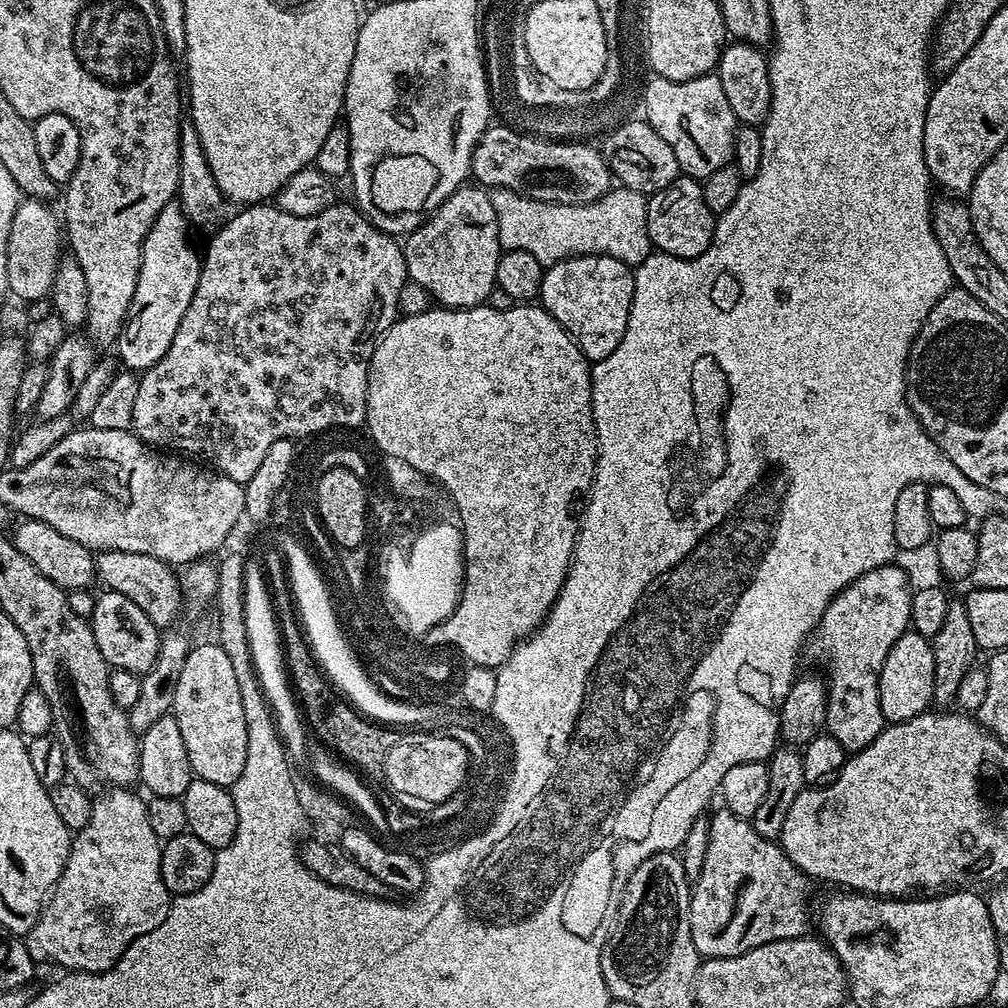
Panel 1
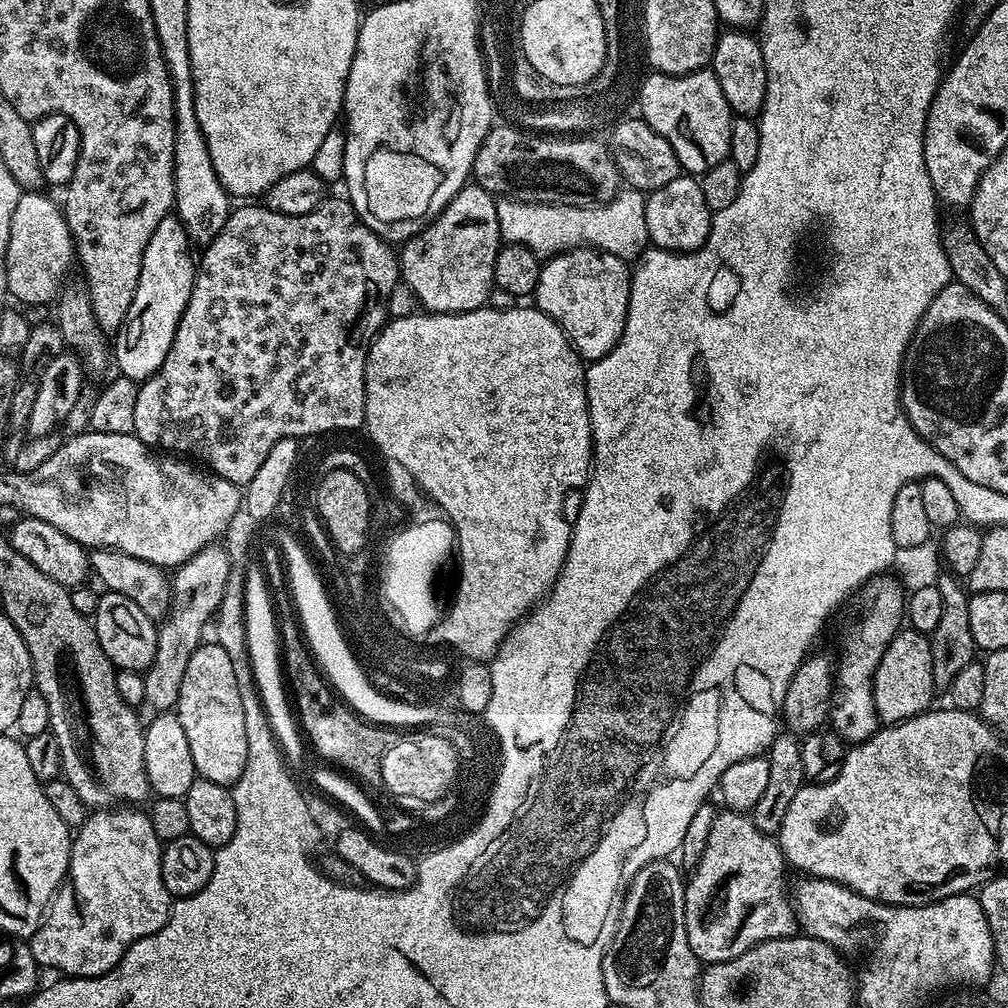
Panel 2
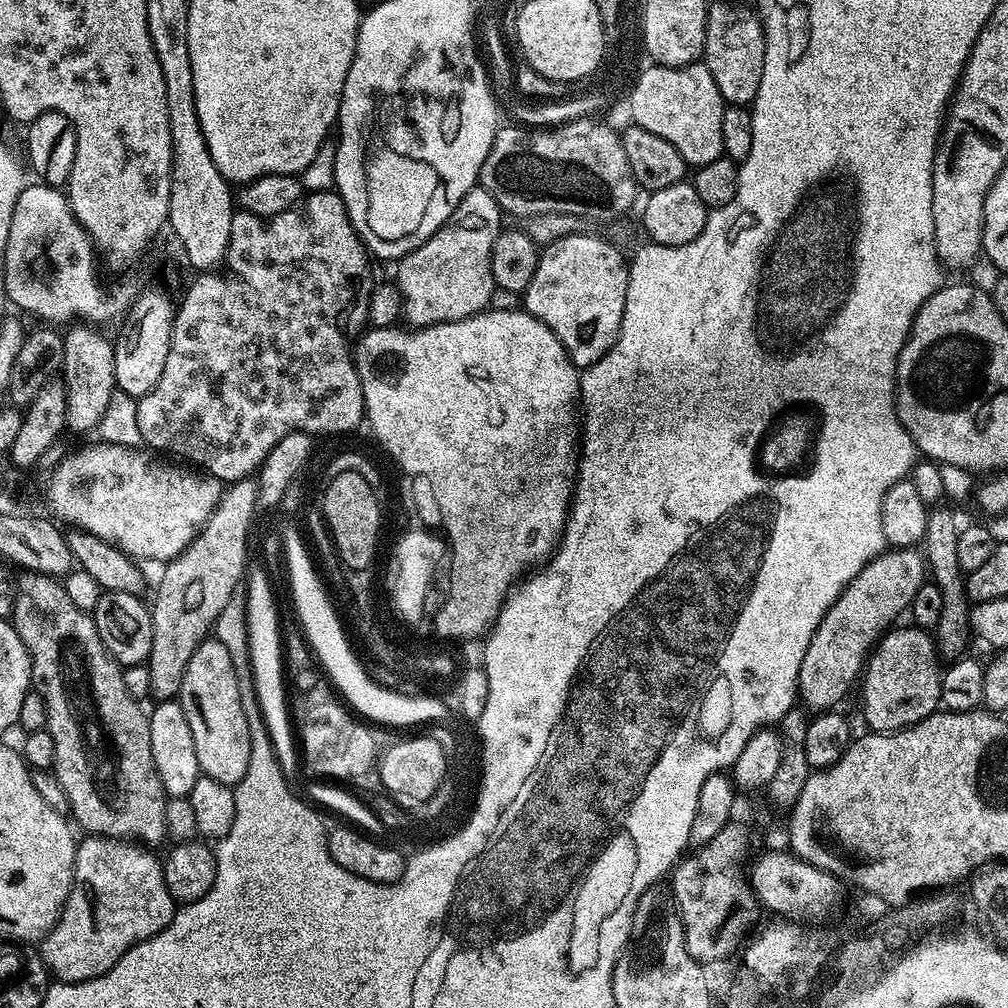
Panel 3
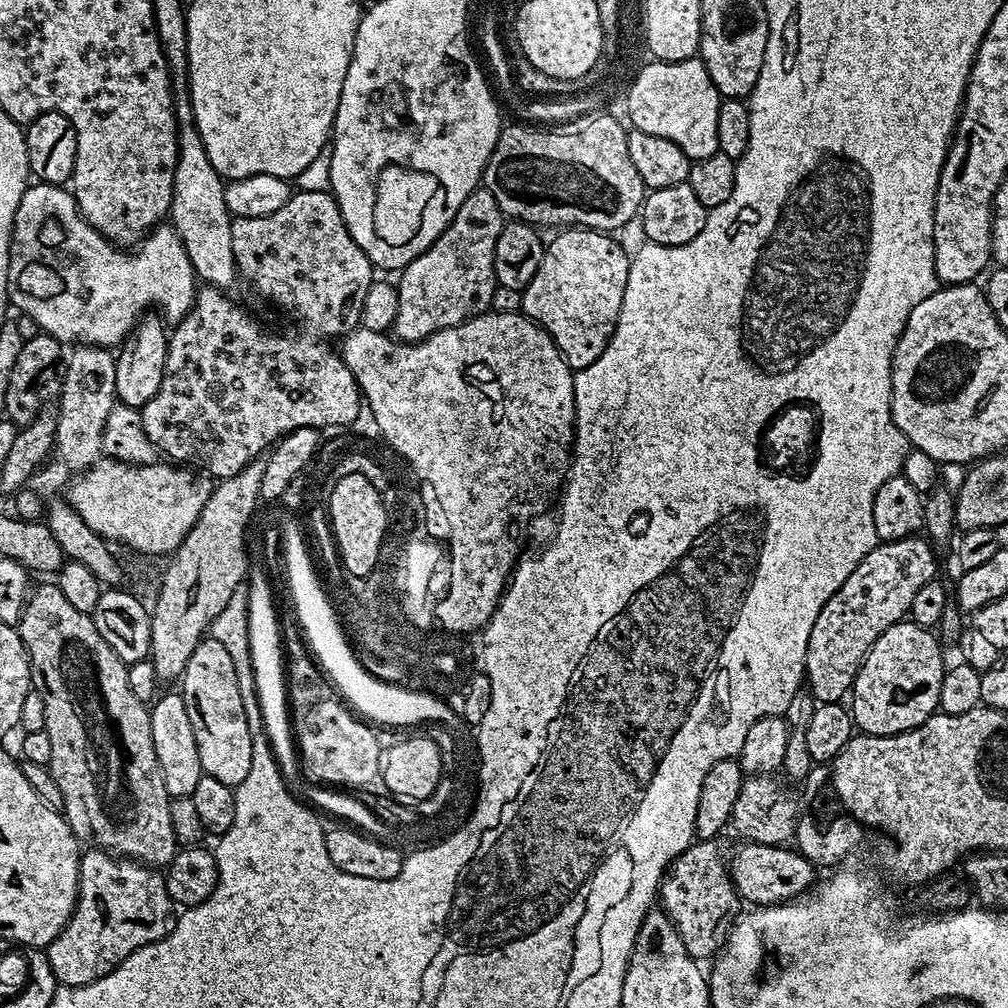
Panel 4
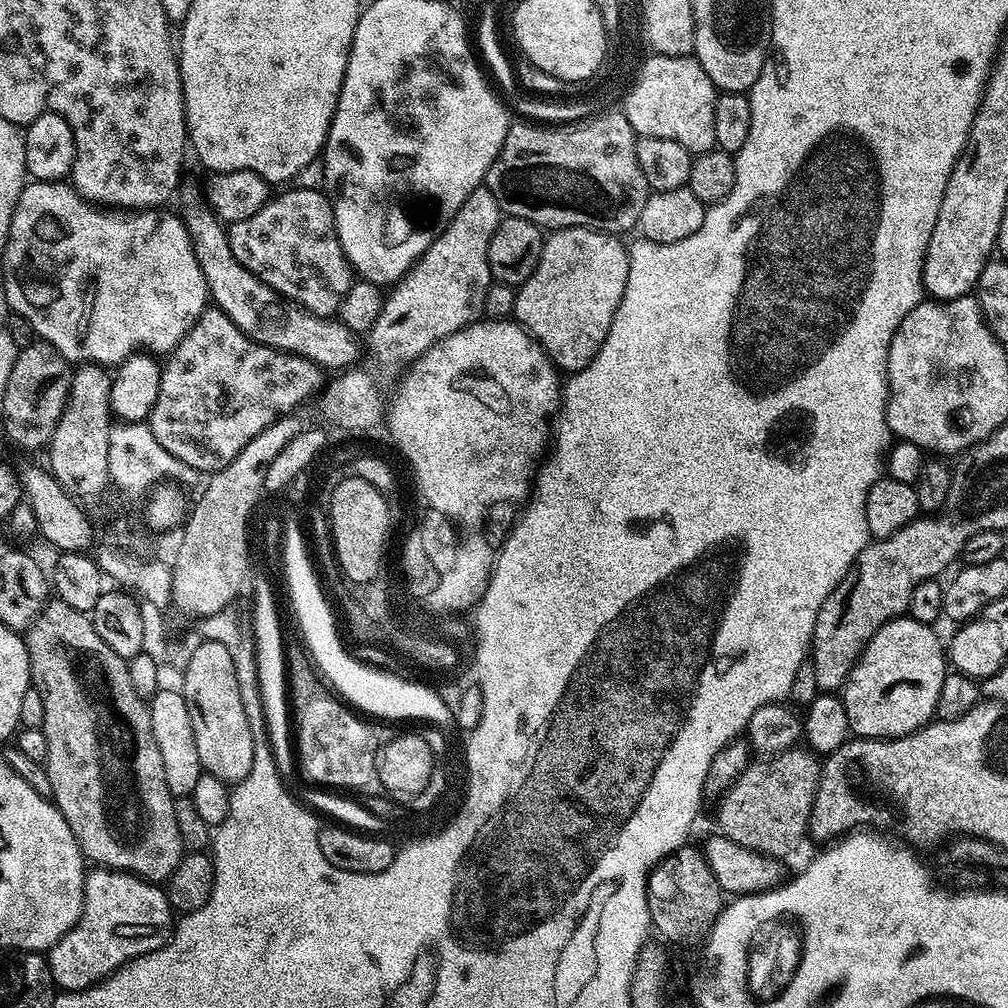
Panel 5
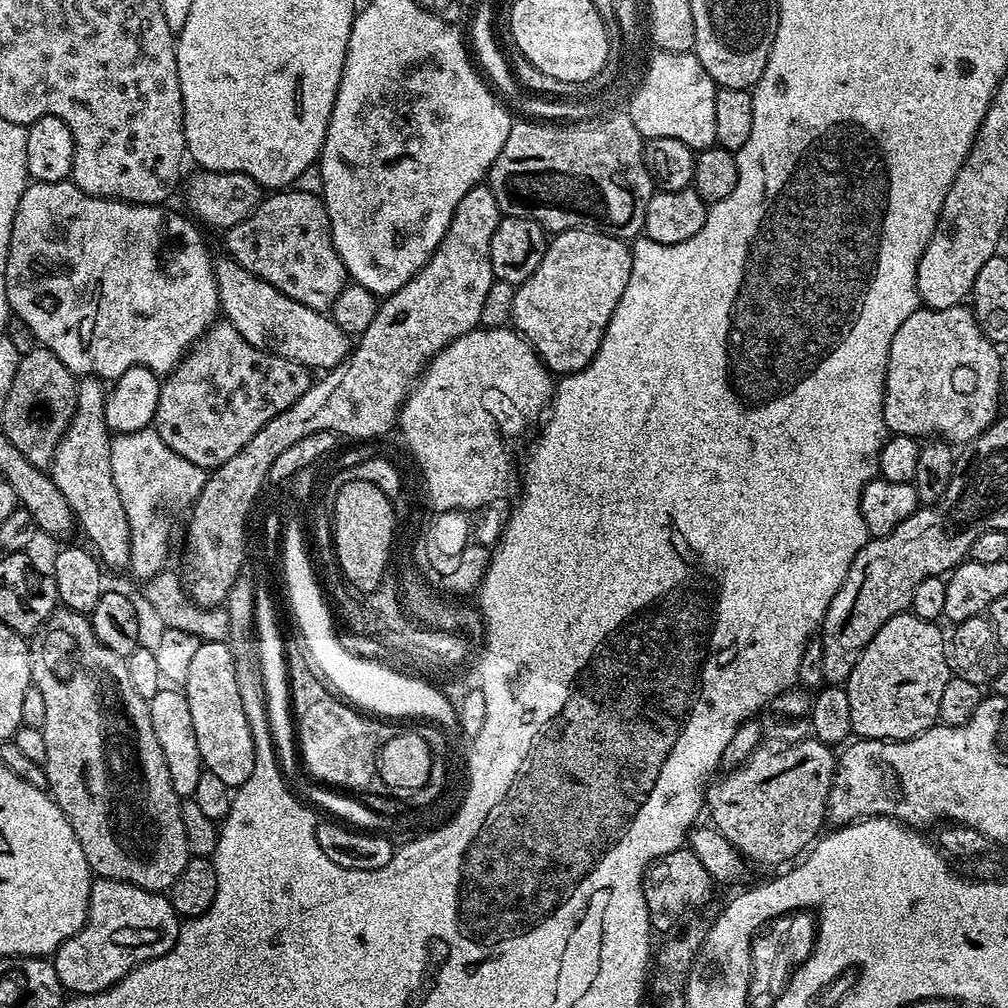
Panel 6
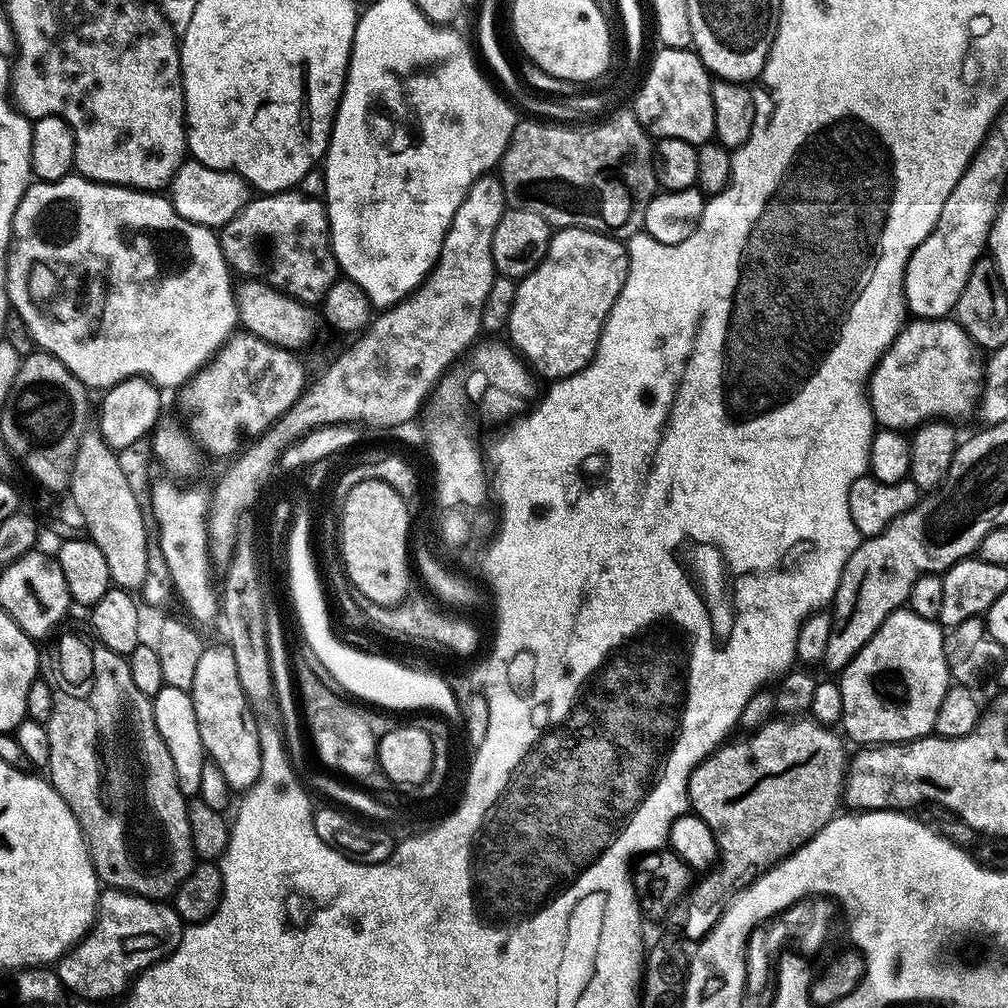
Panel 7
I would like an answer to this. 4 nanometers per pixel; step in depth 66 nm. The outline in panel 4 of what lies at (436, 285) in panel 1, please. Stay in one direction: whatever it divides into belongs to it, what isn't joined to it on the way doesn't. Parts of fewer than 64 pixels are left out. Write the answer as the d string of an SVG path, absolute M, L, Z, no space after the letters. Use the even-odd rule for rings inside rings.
M476 187L468 195L466 202L462 202L458 214L454 214L444 233L399 273L398 314L391 326L395 339L401 342L419 342L438 330L453 328L463 320L483 316L491 309L491 298L497 286L494 274L494 246L505 222L504 211L500 209L498 202L494 202L494 194L490 194L486 187Z

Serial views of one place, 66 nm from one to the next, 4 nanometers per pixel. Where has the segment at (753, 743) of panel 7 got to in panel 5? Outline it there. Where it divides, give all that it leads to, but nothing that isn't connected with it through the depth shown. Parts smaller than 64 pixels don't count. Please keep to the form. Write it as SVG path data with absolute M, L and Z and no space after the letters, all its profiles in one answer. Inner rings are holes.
M796 746L765 759L765 764L749 763L748 768L738 778L736 785L725 793L719 801L720 828L723 835L747 848L753 848L767 856L784 858L784 855L809 831L809 820L816 798L816 787L820 781L821 761L811 751Z

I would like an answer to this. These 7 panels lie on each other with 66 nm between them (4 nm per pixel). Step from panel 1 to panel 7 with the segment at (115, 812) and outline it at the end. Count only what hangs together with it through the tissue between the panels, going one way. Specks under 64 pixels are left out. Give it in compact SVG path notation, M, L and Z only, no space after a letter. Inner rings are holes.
M105 887L100 893L96 922L91 932L60 957L54 970L69 993L89 996L98 1000L102 996L116 996L133 983L134 977L158 960L167 958L178 946L185 925L171 903L161 902L151 896L139 896L137 892L125 892L122 888Z

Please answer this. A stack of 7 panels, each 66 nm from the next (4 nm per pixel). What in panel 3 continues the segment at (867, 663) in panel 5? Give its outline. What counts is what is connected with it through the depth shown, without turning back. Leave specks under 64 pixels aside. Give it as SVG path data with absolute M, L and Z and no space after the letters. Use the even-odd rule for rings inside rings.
M907 627L885 632L873 647L862 672L864 720L876 734L899 732L925 720L941 707L942 664L933 637L925 629Z

